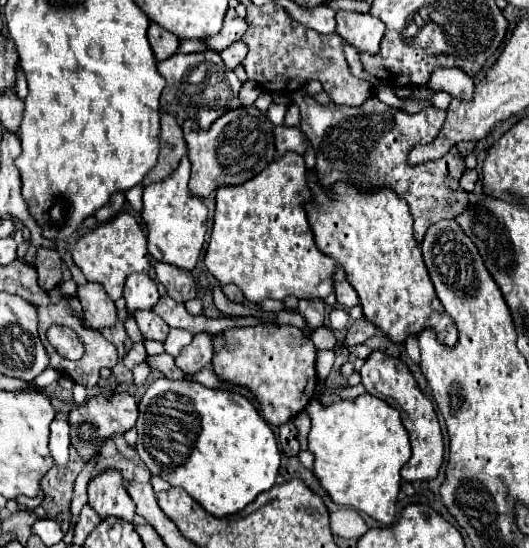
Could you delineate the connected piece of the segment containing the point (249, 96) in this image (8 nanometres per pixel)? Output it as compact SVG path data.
M245 81L243 83L243 87L241 87L241 91L239 91L239 101L241 101L241 105L253 105L255 103L255 99L259 97L259 93L261 93L261 87L259 85L255 85L253 81Z

